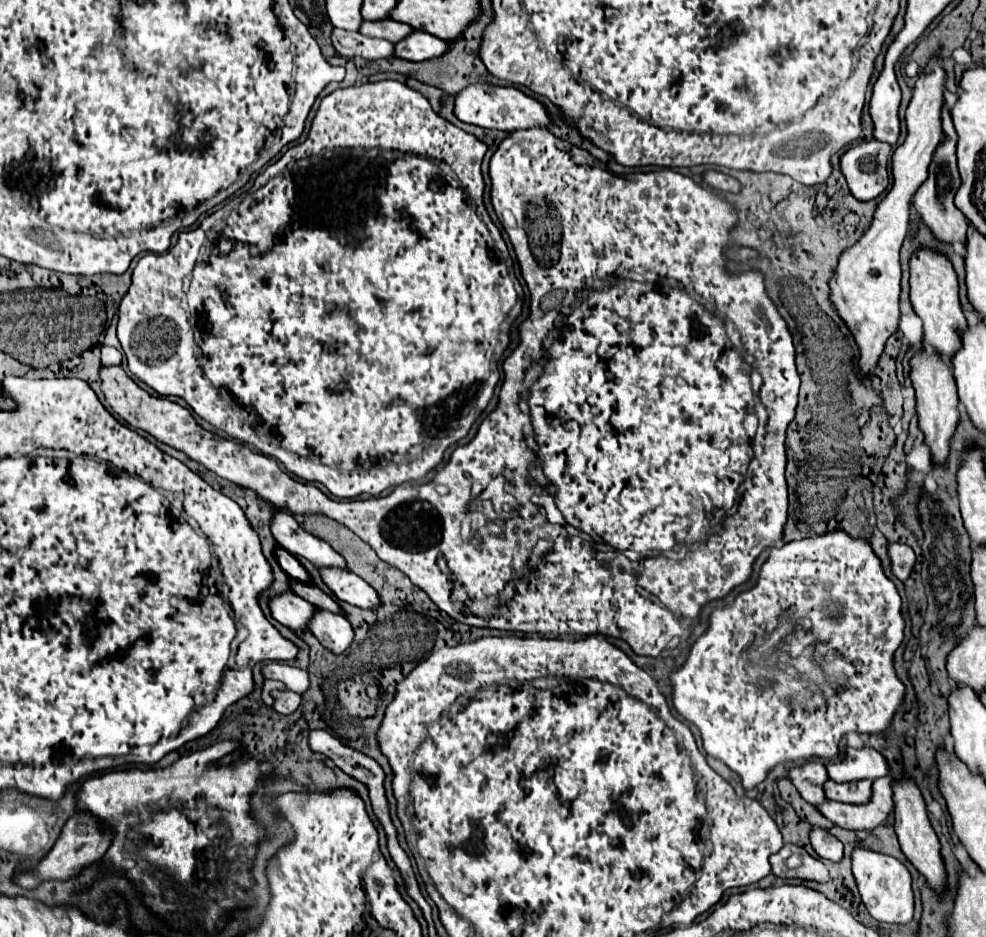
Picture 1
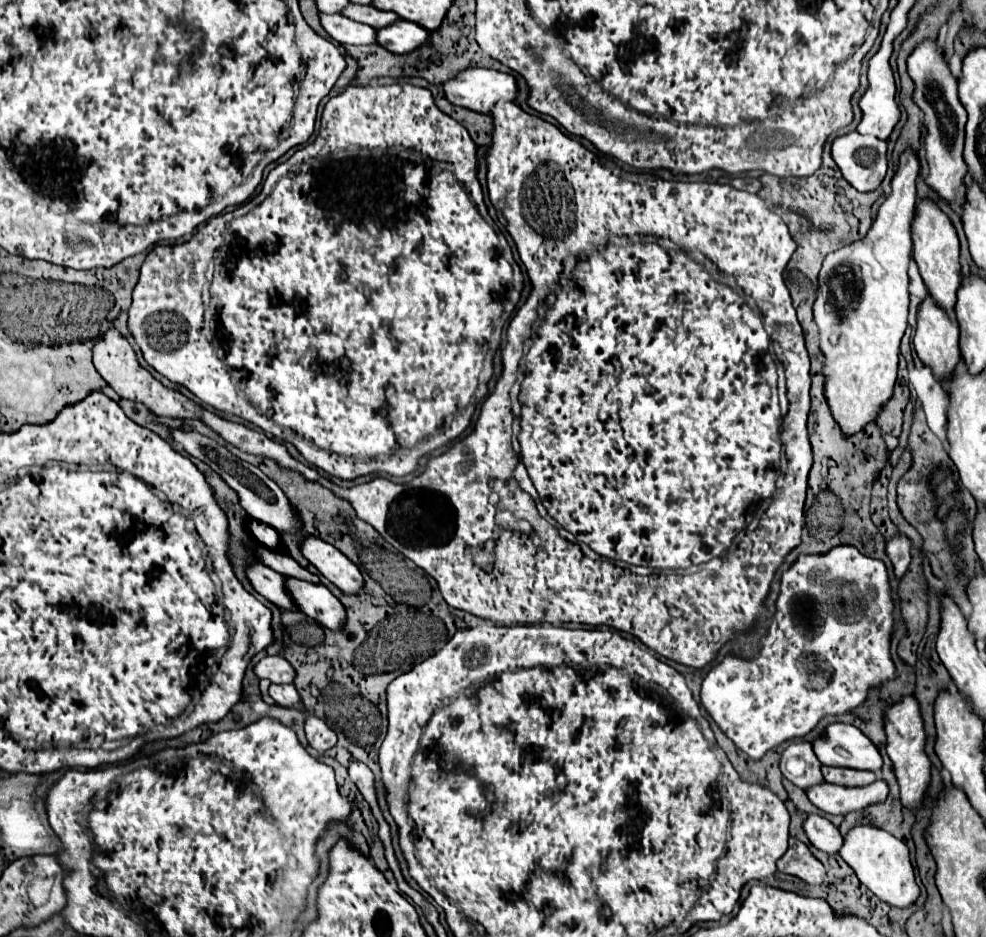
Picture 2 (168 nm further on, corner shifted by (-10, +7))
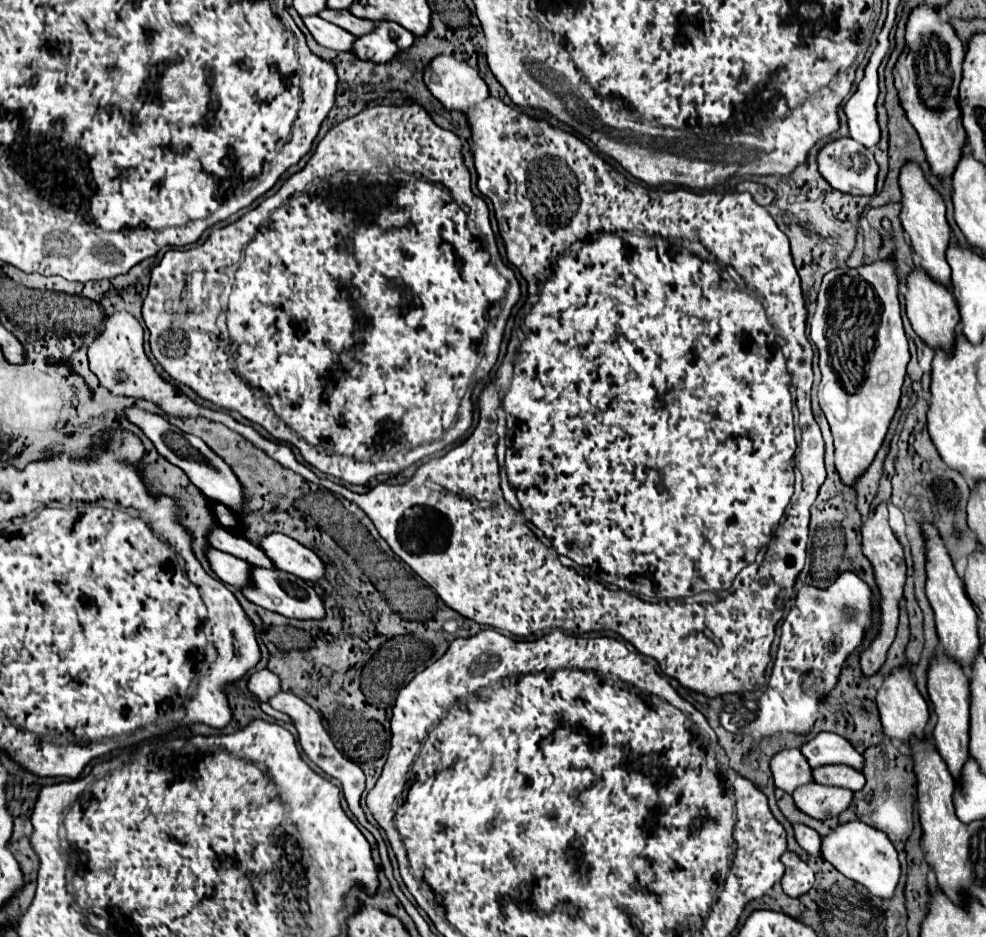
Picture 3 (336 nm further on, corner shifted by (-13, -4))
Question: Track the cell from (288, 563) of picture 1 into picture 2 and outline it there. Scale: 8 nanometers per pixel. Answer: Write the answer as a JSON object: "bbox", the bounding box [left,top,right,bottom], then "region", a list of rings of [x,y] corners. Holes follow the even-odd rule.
{"bbox":[247,520,281,550],"region":[[[251,520],[249,526],[247,526],[247,530],[249,530],[263,546],[267,546],[267,548],[271,548],[271,550],[281,550],[281,536],[279,536],[279,532],[275,532],[271,526],[265,526],[265,524],[257,522],[257,520]]]}

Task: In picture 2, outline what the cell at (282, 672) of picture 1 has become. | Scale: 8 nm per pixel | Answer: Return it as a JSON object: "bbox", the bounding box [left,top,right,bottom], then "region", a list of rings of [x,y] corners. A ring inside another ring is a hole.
{"bbox":[255,656,297,684],"region":[[[267,656],[255,664],[255,674],[259,678],[267,678],[275,684],[291,684],[297,676],[291,662],[281,656]]]}

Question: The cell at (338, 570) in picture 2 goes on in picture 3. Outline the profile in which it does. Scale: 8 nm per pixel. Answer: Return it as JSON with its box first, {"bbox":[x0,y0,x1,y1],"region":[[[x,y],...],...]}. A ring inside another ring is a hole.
{"bbox":[258,533,324,581],"region":[[[270,533],[262,537],[258,545],[280,571],[294,573],[304,581],[318,581],[320,573],[324,573],[324,563],[320,557],[286,535]]]}

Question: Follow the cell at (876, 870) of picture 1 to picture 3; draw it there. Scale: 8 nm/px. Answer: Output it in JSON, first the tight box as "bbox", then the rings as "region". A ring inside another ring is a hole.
{"bbox":[820,819,900,897],"region":[[[860,819],[840,823],[826,837],[822,837],[820,857],[830,865],[834,865],[834,869],[846,875],[848,879],[870,889],[870,893],[876,897],[892,897],[900,879],[900,863],[894,845],[882,831],[870,827]]]}

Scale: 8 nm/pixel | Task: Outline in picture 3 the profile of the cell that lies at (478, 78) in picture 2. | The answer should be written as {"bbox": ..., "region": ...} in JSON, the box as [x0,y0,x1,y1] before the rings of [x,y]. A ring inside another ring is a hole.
{"bbox":[424,55,488,111],"region":[[[438,55],[424,67],[424,83],[430,93],[446,107],[454,111],[464,111],[472,103],[484,101],[488,97],[488,87],[484,79],[466,61],[454,55]]]}

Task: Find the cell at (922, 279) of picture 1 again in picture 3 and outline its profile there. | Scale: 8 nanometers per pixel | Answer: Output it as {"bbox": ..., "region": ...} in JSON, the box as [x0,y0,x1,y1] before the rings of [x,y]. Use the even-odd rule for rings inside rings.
{"bbox":[900,161,950,285],"region":[[[906,161],[900,169],[900,189],[902,189],[902,209],[900,221],[904,231],[910,235],[914,251],[920,255],[920,267],[928,271],[938,283],[950,285],[950,265],[946,261],[946,247],[950,243],[950,227],[946,221],[946,207],[942,195],[928,183],[920,165],[916,161]]]}

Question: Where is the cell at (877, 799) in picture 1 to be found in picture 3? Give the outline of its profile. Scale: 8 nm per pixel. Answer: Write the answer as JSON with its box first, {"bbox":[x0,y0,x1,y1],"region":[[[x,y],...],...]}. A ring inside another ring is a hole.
{"bbox":[792,783,852,819],"region":[[[808,783],[792,793],[792,799],[800,811],[814,819],[838,817],[852,801],[852,791],[842,787],[826,787]]]}

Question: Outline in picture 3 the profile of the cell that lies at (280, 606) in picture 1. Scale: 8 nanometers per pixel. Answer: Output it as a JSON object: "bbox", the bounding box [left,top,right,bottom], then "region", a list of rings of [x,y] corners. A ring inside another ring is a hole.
{"bbox":[206,547,248,587],"region":[[[212,547],[206,549],[206,559],[212,567],[212,571],[218,575],[220,581],[234,585],[234,587],[244,587],[246,585],[246,571],[248,571],[248,563],[244,563],[242,559],[228,555],[224,551],[216,551]]]}

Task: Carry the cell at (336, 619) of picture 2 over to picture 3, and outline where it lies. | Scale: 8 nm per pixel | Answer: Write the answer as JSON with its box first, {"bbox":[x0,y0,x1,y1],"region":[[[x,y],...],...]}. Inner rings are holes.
{"bbox":[240,567,324,619],"region":[[[250,567],[250,585],[240,589],[242,595],[252,601],[254,605],[260,605],[268,611],[280,613],[284,617],[294,619],[320,619],[324,617],[324,605],[322,599],[316,595],[312,585],[296,585],[296,575],[284,573],[280,569],[264,569],[264,567]]]}

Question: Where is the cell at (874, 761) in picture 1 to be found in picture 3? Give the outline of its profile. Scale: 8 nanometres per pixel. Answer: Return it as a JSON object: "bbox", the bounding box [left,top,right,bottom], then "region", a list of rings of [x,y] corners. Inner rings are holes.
{"bbox":[800,733,862,771],"region":[[[818,733],[814,739],[804,743],[800,747],[810,767],[820,765],[850,765],[854,769],[862,771],[862,755],[846,741],[844,737],[836,733]]]}

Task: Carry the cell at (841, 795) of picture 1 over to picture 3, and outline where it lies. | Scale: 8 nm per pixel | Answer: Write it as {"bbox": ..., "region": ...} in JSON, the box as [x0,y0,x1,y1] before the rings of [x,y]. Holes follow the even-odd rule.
{"bbox":[812,765,866,791],"region":[[[822,765],[820,769],[812,769],[812,777],[820,785],[846,787],[850,791],[858,791],[866,783],[864,775],[848,765]]]}

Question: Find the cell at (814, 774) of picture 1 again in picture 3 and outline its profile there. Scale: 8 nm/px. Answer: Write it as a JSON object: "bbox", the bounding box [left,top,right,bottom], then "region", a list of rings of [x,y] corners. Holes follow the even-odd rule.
{"bbox":[770,749,812,793],"region":[[[784,749],[770,761],[774,785],[786,793],[794,793],[800,785],[812,783],[812,767],[800,749]]]}

